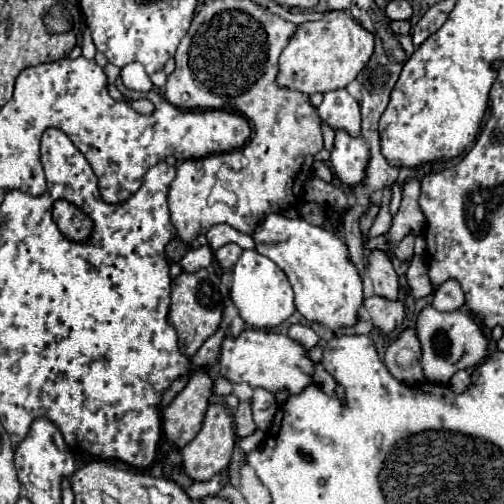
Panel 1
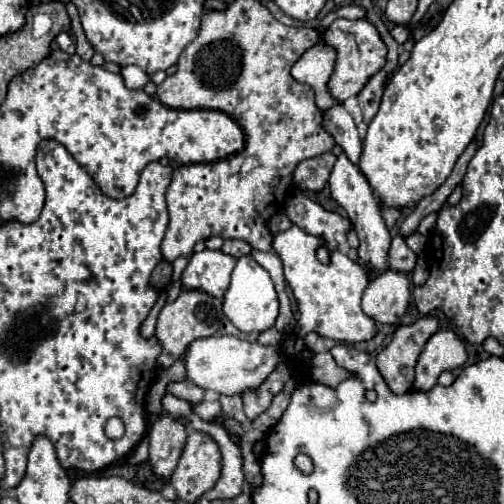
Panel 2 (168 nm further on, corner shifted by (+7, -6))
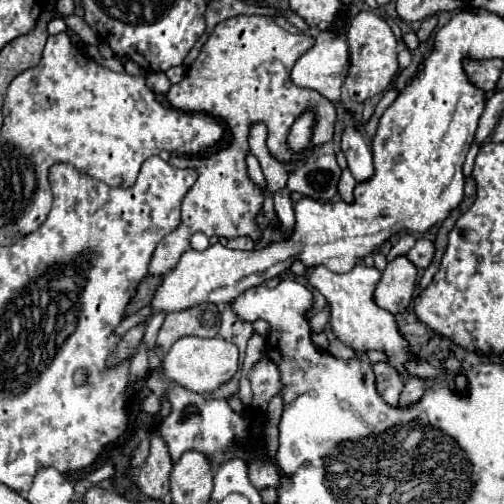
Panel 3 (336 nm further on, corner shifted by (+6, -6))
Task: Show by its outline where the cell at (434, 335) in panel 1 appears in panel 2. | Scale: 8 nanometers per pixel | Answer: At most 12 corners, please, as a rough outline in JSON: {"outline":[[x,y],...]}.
{"outline":[[438,330],[416,364],[416,390],[432,390],[468,360],[452,330]]}

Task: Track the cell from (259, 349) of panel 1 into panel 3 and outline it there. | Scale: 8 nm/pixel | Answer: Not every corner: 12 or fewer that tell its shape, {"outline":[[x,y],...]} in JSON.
{"outline":[[179,338],[163,376],[211,394],[237,372],[239,350],[215,338]]}

